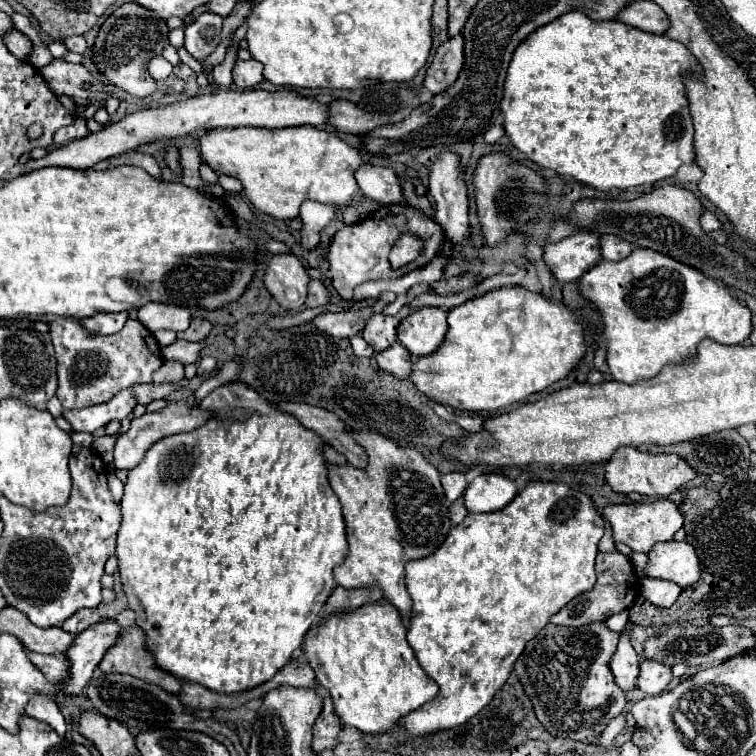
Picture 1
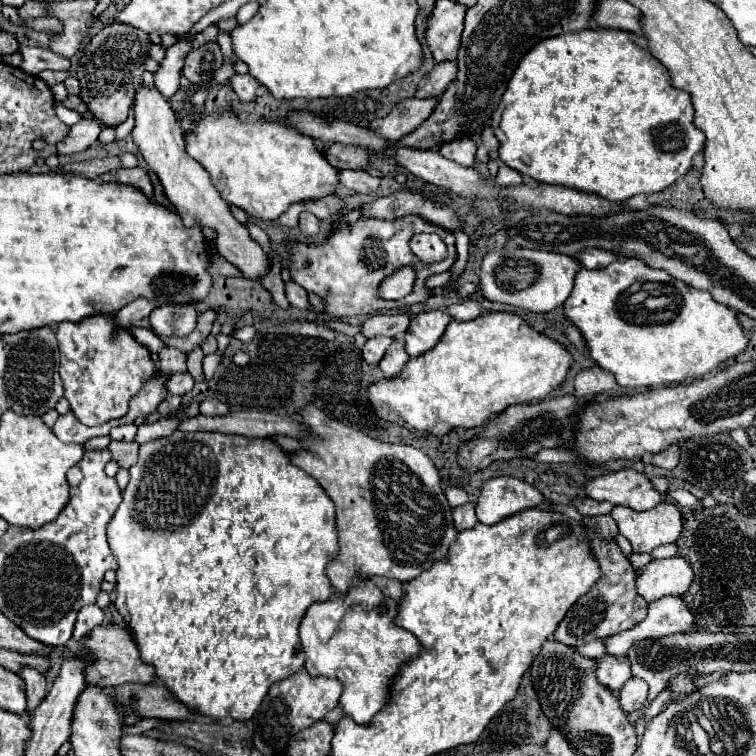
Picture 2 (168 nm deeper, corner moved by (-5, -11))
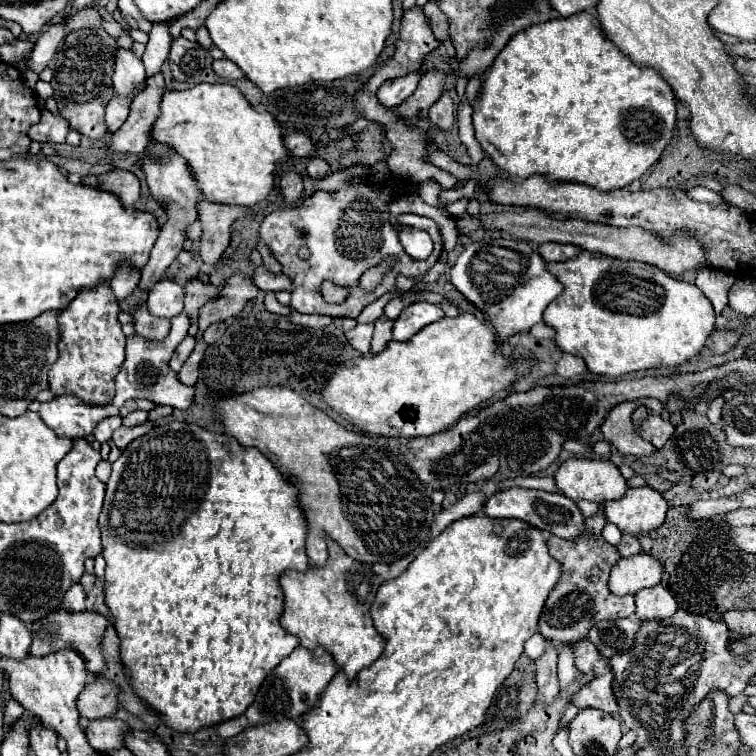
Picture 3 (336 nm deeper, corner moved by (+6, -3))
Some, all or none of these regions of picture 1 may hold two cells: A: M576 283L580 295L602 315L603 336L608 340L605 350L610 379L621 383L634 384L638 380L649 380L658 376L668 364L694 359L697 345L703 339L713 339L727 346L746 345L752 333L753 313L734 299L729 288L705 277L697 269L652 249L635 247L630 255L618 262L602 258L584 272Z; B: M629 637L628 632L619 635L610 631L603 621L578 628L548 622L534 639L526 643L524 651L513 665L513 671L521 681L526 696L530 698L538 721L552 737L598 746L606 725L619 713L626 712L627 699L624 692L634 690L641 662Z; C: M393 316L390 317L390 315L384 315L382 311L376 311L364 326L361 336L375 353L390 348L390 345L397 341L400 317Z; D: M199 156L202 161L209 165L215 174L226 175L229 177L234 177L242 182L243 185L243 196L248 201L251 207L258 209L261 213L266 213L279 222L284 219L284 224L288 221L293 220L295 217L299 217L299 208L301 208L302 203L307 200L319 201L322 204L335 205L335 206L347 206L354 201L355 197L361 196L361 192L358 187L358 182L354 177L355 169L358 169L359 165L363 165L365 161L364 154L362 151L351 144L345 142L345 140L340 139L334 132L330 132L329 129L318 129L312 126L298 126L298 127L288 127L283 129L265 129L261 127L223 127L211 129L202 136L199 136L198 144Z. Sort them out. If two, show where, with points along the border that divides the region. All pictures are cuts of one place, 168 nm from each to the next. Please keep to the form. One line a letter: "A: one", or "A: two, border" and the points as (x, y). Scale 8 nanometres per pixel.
A: one
B: two, border (620, 635), (607, 664), (613, 681), (623, 692)
C: one
D: one

